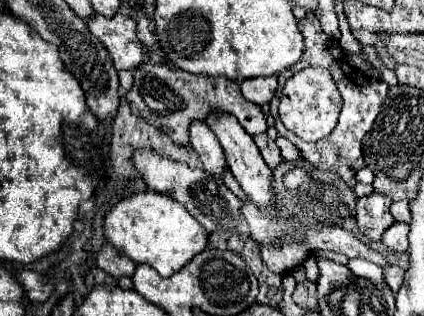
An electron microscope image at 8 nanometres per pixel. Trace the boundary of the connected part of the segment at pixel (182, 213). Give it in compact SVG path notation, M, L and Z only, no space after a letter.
M145 190L117 202L117 206L111 208L105 216L105 238L133 262L149 264L167 278L207 248L209 234L199 222L195 222L195 218L191 218L191 214L187 214L183 204L159 192Z

